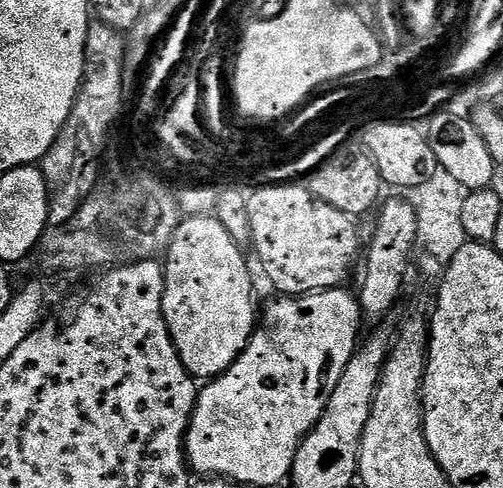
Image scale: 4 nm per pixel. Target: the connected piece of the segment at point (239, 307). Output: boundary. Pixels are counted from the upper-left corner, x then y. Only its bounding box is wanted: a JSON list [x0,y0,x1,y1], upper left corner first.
[165,215,257,383]

